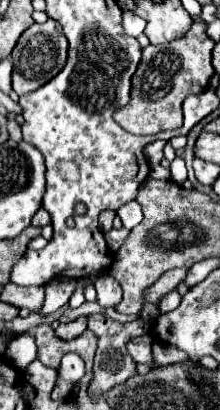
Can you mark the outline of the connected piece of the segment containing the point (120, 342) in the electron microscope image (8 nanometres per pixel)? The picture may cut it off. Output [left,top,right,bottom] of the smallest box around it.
[89,314,145,394]

